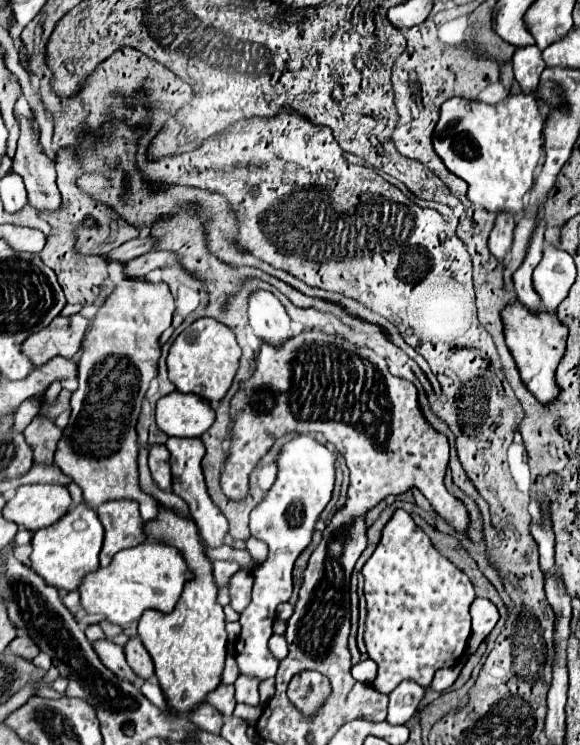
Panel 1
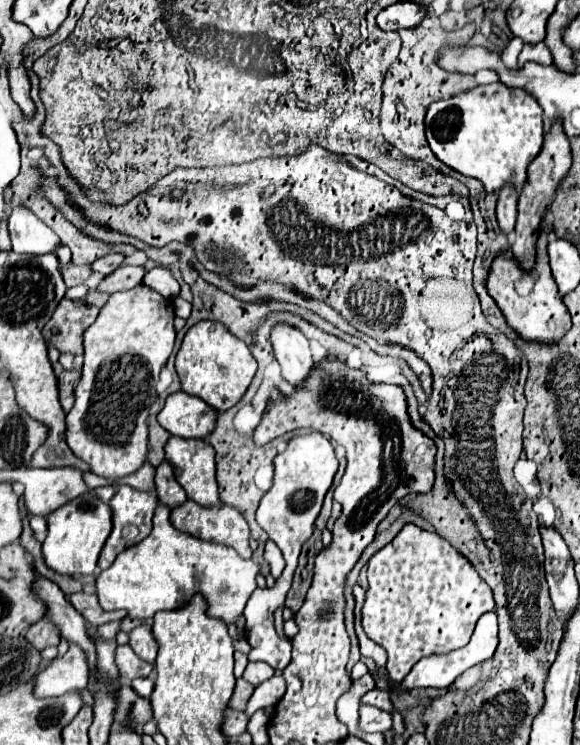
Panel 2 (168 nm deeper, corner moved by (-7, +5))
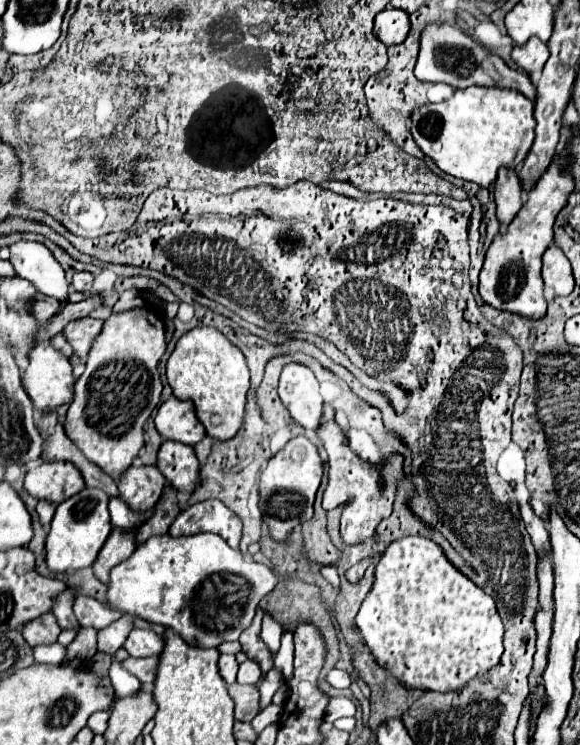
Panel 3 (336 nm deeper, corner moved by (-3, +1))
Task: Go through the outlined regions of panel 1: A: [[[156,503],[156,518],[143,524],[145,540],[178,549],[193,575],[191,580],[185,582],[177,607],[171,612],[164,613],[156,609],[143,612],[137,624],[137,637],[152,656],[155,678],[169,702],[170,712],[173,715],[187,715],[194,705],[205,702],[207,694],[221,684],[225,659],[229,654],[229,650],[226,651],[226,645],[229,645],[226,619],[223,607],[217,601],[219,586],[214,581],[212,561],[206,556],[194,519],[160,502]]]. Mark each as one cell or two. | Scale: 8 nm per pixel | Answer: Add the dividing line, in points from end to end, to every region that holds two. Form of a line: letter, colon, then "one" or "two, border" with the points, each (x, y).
A: one

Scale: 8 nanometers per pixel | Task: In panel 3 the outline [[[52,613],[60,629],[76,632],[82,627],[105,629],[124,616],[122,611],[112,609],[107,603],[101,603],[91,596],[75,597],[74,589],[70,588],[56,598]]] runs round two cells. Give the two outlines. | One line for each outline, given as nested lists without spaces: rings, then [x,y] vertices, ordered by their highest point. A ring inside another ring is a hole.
[[[67,588],[55,600],[52,613],[55,615],[57,624],[62,630],[75,630],[79,632],[82,625],[77,621],[77,617],[73,613],[74,589]]]
[[[86,595],[74,598],[73,613],[82,627],[93,627],[98,630],[110,627],[124,616],[122,611],[112,609],[107,603],[101,603],[101,601]]]

